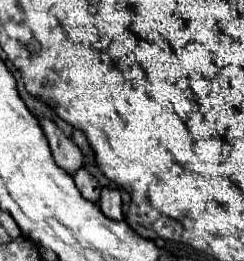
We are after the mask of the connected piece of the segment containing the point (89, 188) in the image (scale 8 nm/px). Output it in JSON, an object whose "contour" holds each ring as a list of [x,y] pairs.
{"contour":[[[84,168],[74,174],[74,182],[76,182],[80,194],[82,194],[86,200],[90,200],[90,202],[94,202],[94,204],[100,200],[100,184],[98,184],[98,180],[96,180],[94,176],[90,176]]]}

